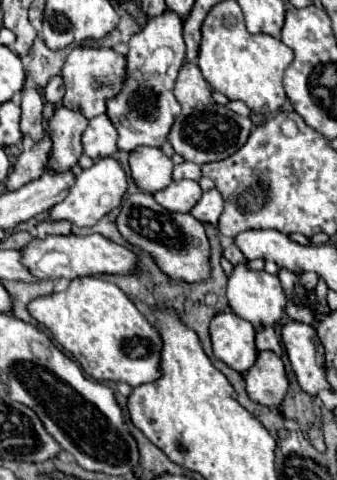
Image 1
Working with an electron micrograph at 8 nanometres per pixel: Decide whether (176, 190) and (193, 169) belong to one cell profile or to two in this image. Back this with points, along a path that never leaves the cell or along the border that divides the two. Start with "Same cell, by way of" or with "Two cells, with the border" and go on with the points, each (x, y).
Two cells, with the border (172, 180), (180, 181), (183, 179), (190, 179), (199, 182)

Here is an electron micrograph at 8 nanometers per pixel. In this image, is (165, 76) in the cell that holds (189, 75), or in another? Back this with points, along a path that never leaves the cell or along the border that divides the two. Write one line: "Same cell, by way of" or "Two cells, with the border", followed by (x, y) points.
Two cells, with the border (169, 140), (169, 133), (175, 124), (175, 119), (181, 114), (182, 109), (173, 91), (179, 71), (184, 63)

